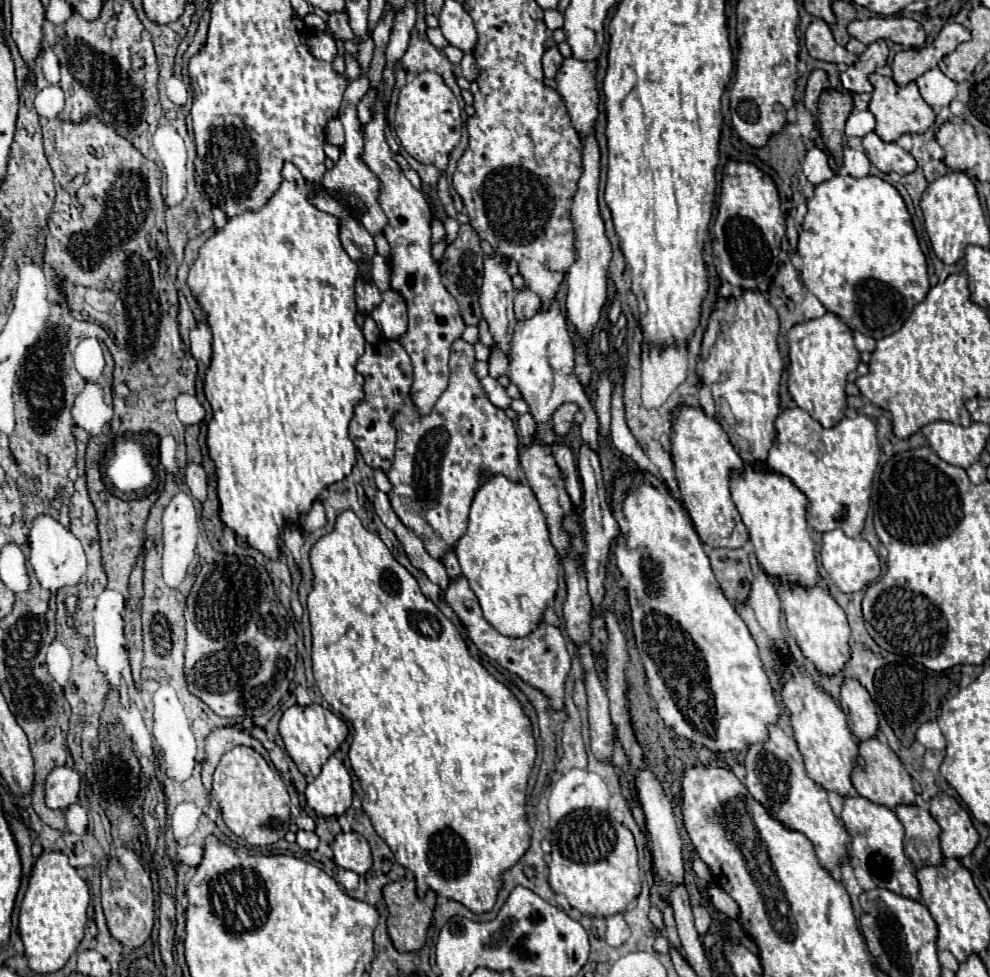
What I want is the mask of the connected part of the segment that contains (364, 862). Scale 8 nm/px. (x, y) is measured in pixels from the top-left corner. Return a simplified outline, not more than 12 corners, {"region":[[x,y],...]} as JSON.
{"region":[[338,833],[334,863],[364,875],[372,867],[370,845],[360,833]]}

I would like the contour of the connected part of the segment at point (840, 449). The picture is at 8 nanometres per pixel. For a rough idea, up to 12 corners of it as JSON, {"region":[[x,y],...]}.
{"region":[[784,409],[766,465],[808,525],[860,537],[878,465],[866,415],[824,429]]}

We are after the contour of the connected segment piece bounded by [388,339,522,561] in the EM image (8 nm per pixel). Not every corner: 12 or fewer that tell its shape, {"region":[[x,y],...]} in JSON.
{"region":[[450,347],[432,411],[406,399],[388,499],[438,561],[484,481],[522,481],[514,423]]}

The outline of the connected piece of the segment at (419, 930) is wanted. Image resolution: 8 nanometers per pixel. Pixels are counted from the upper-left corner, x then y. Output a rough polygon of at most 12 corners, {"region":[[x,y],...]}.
{"region":[[414,879],[388,883],[388,935],[400,953],[418,951],[436,893],[416,895]]}

